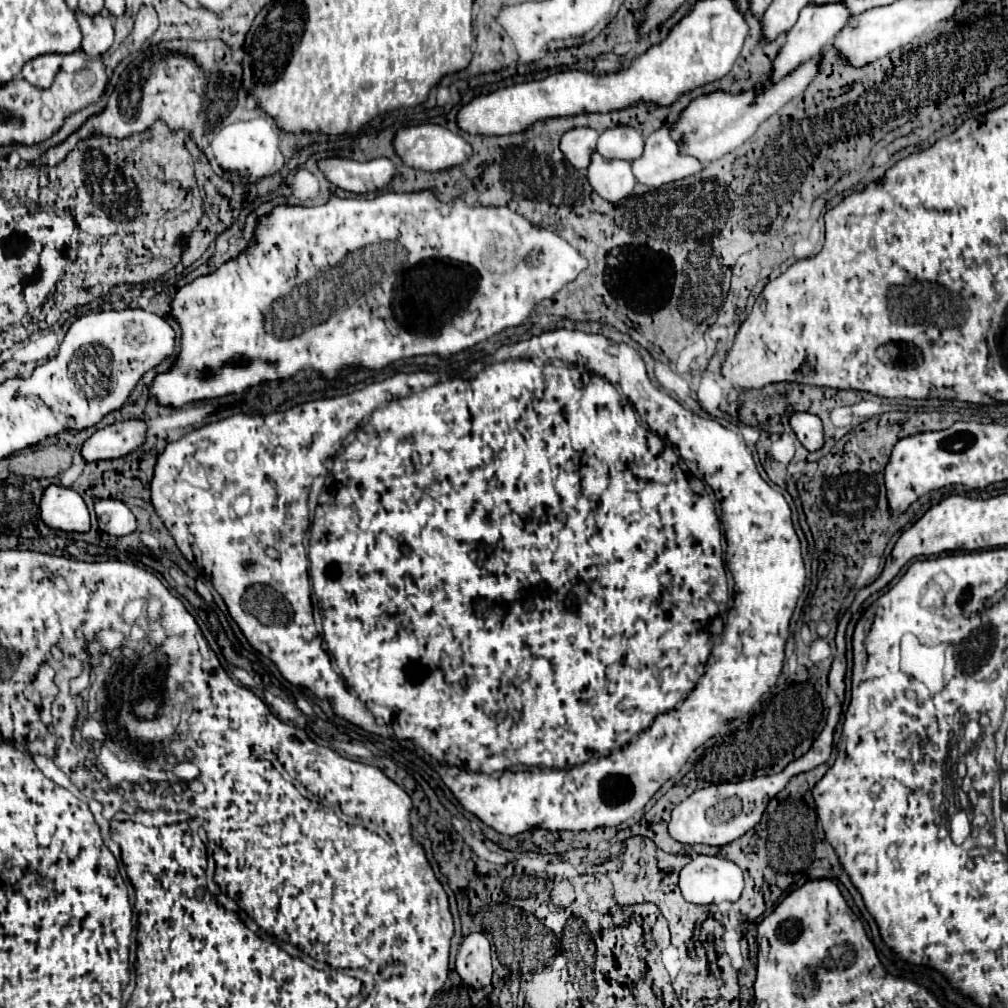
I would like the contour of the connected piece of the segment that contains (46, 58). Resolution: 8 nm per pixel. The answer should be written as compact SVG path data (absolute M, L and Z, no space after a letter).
M41 54L23 66L23 78L39 88L49 88L53 76L61 68L61 62L63 62L61 54Z

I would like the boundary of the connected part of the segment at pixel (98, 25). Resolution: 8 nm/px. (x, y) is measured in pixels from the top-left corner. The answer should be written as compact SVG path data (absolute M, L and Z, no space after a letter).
M81 10L75 12L77 24L83 32L83 42L81 50L89 56L99 56L107 52L113 44L113 24L109 18L103 18L101 14L87 16Z

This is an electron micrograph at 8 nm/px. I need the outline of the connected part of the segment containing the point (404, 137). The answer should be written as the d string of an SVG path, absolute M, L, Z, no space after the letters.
M419 124L419 126L399 128L393 138L393 148L405 166L413 166L425 172L437 172L449 166L457 166L471 154L471 146L459 134L453 134L451 130L437 124Z

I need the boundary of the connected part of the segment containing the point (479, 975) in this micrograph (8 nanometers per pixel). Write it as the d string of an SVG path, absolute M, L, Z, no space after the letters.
M471 934L463 940L457 954L457 972L461 980L475 990L491 984L491 946L483 934Z

